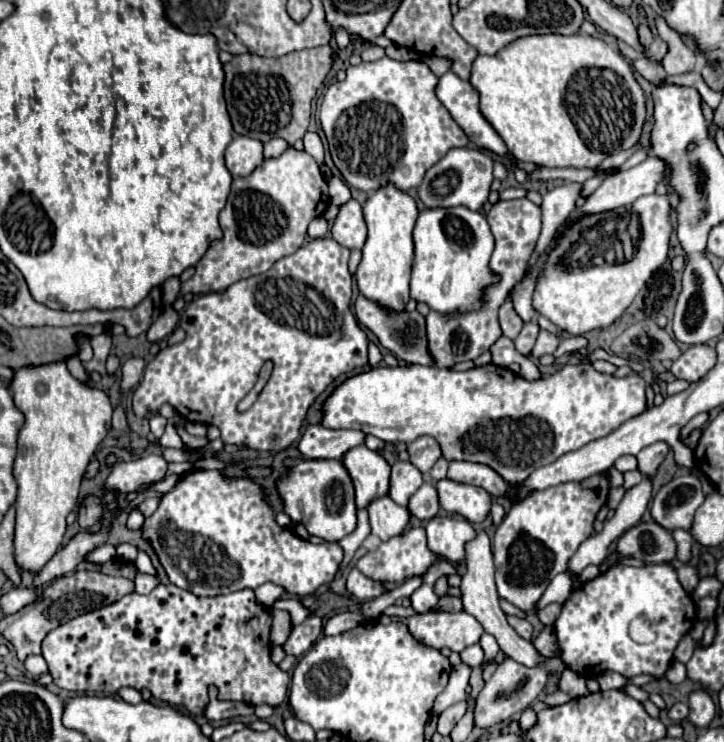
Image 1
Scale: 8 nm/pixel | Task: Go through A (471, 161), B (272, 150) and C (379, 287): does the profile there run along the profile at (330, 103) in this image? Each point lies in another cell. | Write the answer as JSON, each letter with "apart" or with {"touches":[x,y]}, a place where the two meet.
{"A":{"touches":[438,160]},"B":"apart","C":{"touches":[387,185]}}

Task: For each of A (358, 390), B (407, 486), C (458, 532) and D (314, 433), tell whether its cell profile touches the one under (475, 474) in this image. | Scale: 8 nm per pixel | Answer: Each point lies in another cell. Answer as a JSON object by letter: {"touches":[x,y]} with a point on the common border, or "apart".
{"A":{"touches":[482,464]},"B":"apart","C":"apart","D":"apart"}

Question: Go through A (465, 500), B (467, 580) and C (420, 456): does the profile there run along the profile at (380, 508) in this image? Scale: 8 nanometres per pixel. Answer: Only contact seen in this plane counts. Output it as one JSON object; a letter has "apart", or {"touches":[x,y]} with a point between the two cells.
{"A":"apart","B":"apart","C":"apart"}

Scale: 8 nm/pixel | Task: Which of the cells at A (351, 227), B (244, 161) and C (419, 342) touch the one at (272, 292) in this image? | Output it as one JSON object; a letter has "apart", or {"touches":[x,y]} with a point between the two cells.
{"A":{"touches":[338,242]},"B":"apart","C":{"touches":[356,319]}}

